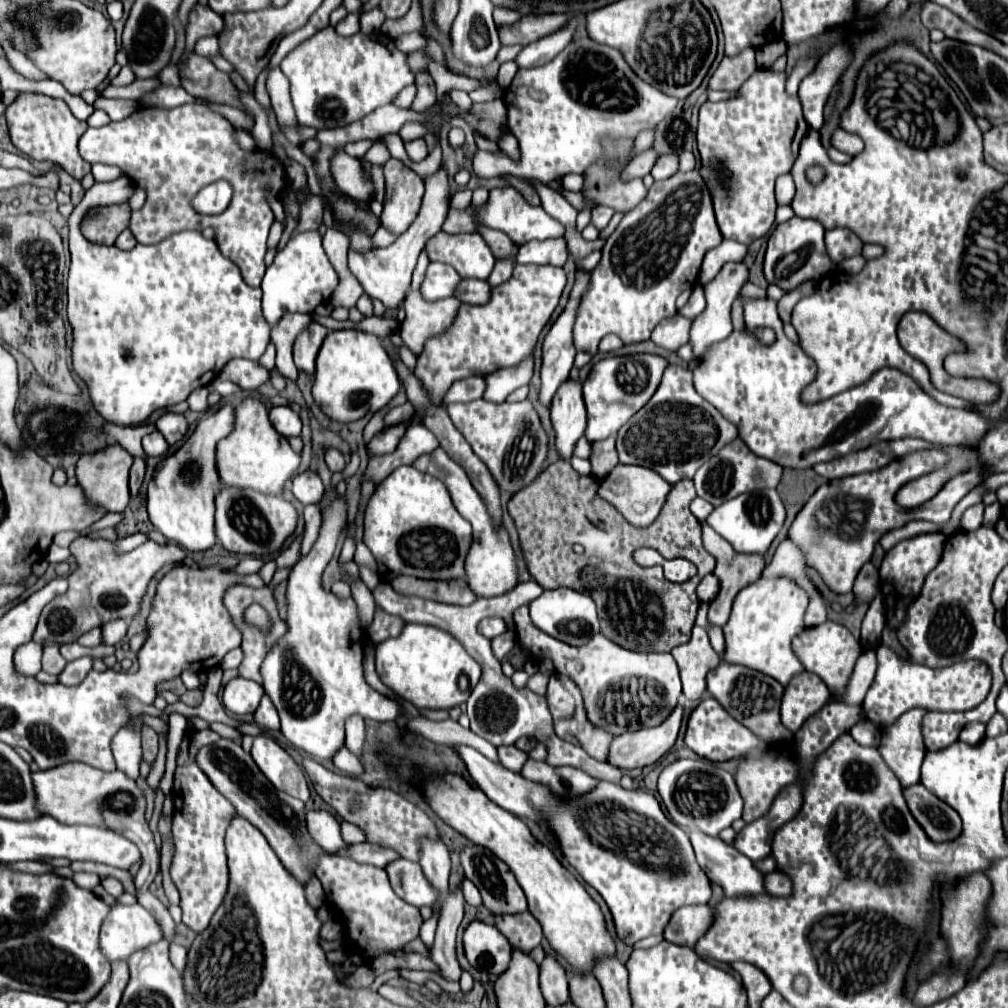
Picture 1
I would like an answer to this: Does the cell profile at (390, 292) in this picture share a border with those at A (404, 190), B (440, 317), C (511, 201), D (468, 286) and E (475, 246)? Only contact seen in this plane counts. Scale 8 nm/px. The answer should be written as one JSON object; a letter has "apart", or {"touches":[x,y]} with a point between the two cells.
{"A":{"touches":[418,211]},"B":{"touches":[411,277]},"C":{"touches":[445,216]},"D":"apart","E":{"touches":[429,238]}}

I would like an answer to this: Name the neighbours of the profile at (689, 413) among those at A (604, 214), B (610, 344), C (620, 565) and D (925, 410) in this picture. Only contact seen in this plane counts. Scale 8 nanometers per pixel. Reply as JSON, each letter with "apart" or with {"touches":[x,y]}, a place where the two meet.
{"A":"apart","B":"apart","C":{"touches":[681,480]},"D":{"touches":[713,405]}}

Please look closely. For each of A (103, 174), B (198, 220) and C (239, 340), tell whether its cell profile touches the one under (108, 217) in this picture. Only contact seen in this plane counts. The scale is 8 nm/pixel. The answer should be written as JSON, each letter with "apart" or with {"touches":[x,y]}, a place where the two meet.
{"A":"apart","B":{"touches":[129,220]},"C":{"touches":[86,216]}}

